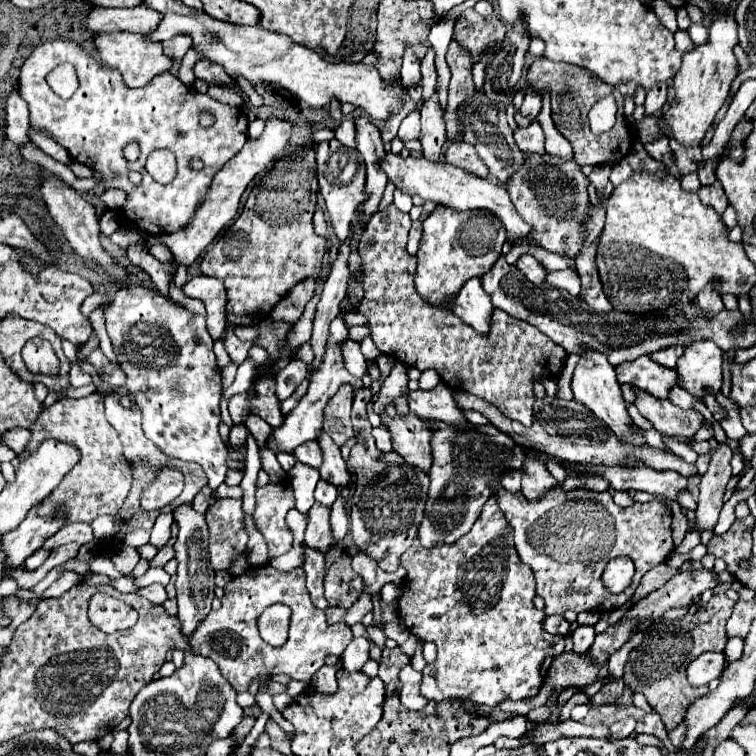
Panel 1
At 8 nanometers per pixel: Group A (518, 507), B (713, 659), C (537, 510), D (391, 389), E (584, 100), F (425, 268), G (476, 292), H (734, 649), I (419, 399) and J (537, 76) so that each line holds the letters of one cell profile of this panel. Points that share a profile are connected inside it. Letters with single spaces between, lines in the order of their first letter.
A C
B
D
E J
F
G
H
I

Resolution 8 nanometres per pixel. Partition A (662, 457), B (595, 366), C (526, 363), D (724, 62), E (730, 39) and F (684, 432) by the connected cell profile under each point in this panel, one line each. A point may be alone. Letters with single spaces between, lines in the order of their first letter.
A
B
C
D E
F

